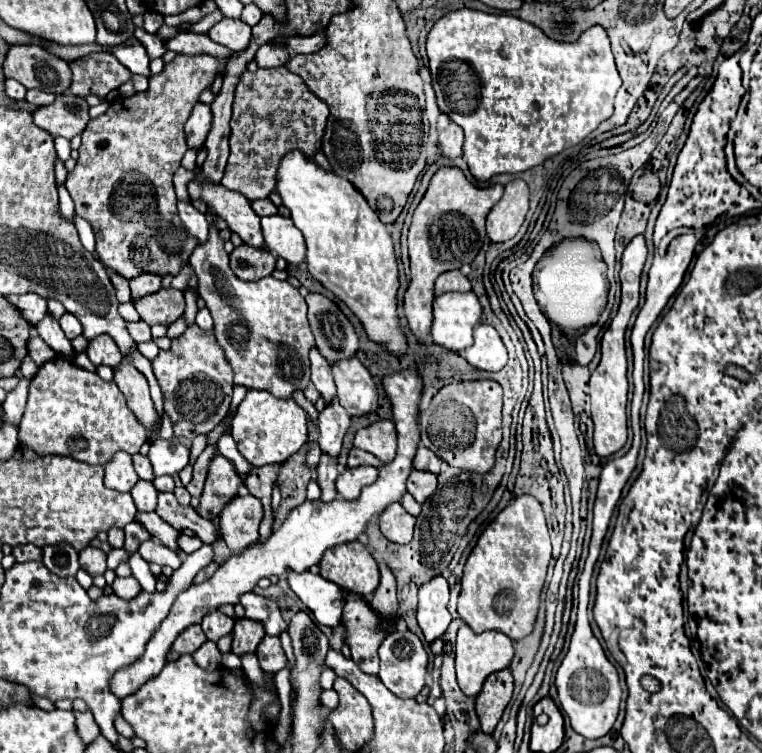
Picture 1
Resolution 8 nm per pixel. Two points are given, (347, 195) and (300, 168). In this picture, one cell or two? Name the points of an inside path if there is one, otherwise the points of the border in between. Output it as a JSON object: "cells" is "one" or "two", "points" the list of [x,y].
{"cells":"one","points":[[321,195]]}

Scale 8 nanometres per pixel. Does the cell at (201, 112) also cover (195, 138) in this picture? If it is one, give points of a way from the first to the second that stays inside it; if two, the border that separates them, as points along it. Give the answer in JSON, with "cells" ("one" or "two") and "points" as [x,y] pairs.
{"cells":"one","points":[[203,121]]}

